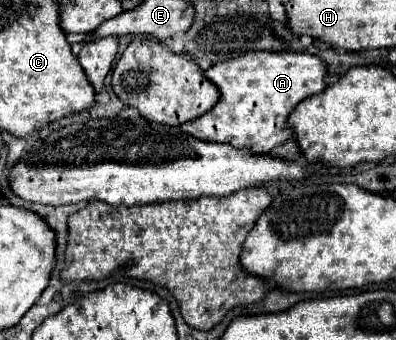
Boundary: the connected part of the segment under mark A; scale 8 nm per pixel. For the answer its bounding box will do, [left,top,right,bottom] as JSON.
[182,51,328,153]

